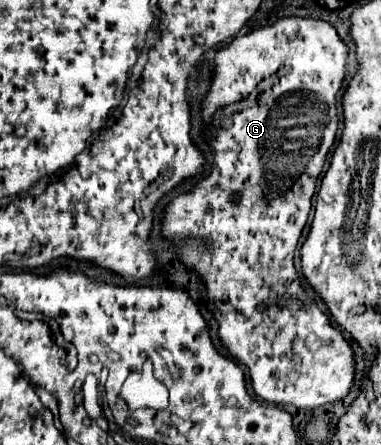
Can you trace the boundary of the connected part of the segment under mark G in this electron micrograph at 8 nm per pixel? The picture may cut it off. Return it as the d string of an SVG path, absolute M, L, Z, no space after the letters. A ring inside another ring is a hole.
M288 16L288 18L280 18L278 22L270 24L270 26L262 26L258 30L252 30L244 36L234 38L234 42L230 42L228 46L220 48L214 52L212 58L212 68L214 68L214 76L212 76L212 84L210 90L206 92L202 104L200 104L200 118L210 122L210 136L208 136L208 148L212 152L212 170L206 176L200 176L198 182L184 194L180 194L178 198L174 198L172 202L166 204L166 208L162 210L160 222L162 222L162 236L164 240L168 240L174 246L174 254L178 258L178 262L182 262L186 268L194 270L198 274L198 278L202 280L202 284L206 286L208 298L216 304L222 304L222 314L214 314L216 322L218 322L218 338L220 344L242 364L248 366L250 372L250 380L252 380L252 388L254 392L270 402L270 404L292 404L298 410L312 410L312 408L320 408L328 402L336 402L342 400L352 384L352 376L354 376L354 354L350 344L344 340L344 336L332 326L328 324L328 316L324 312L320 312L320 308L316 304L312 304L312 300L308 298L308 294L302 290L302 282L300 276L294 268L294 250L298 244L298 238L306 226L308 214L310 214L310 200L312 194L316 190L316 180L318 174L322 172L324 160L328 150L334 144L336 138L336 130L338 130L338 116L336 116L336 100L338 100L338 90L342 86L342 78L344 78L344 64L346 64L346 44L340 40L340 36L336 34L334 26L330 26L326 20L318 20L318 18L296 18L296 16ZM266 78L272 78L272 86L266 90L260 90L254 104L252 106L244 106L240 108L240 102L252 94L252 90ZM230 316L244 316L246 320L234 320Z

